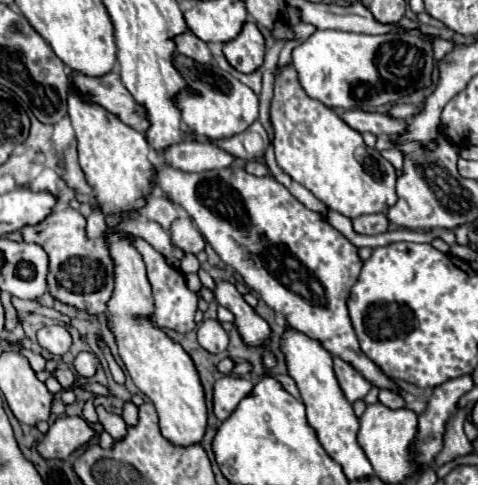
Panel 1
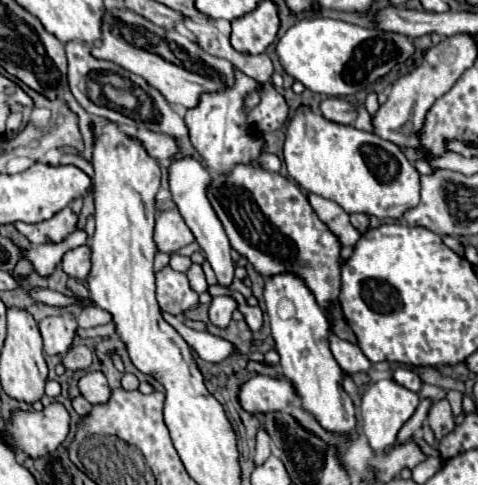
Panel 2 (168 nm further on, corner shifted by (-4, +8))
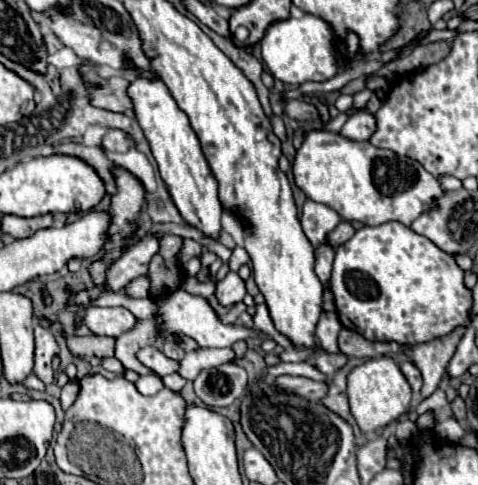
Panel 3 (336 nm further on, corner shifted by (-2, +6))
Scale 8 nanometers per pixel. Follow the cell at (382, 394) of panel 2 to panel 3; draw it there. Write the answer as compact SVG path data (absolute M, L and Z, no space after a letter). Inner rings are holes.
M374 358L364 362L362 366L356 366L352 374L348 376L348 400L352 416L356 418L362 432L376 432L390 422L398 420L408 408L412 400L412 390L396 366L392 358Z

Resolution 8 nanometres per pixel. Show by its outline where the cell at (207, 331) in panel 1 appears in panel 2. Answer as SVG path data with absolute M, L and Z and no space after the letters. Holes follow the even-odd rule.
M214 296L212 304L210 304L210 320L216 326L228 326L228 322L232 320L232 312L238 308L236 300L230 296Z

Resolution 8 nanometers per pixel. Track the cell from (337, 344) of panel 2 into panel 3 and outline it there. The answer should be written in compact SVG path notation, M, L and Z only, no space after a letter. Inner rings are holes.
M322 312L320 322L316 326L316 338L320 342L320 348L330 352L330 354L338 354L338 332L340 332L342 324L336 316L336 312Z

